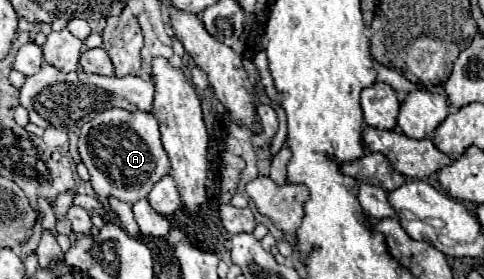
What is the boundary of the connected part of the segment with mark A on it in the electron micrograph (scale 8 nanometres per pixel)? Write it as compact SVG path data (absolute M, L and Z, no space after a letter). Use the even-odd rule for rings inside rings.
M112 107L98 113L86 125L82 125L80 137L78 137L78 149L80 149L82 163L90 171L90 183L94 191L100 195L100 199L118 197L120 201L132 205L136 203L136 199L144 199L152 189L152 183L156 183L156 179L162 179L170 171L168 155L160 143L158 121L154 119L152 113L144 113L144 111L126 111L126 109Z

